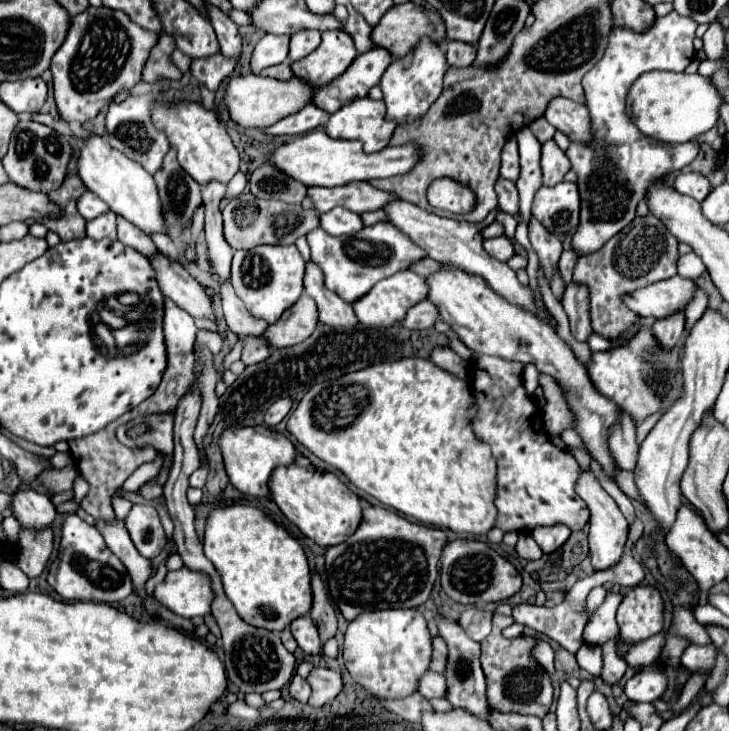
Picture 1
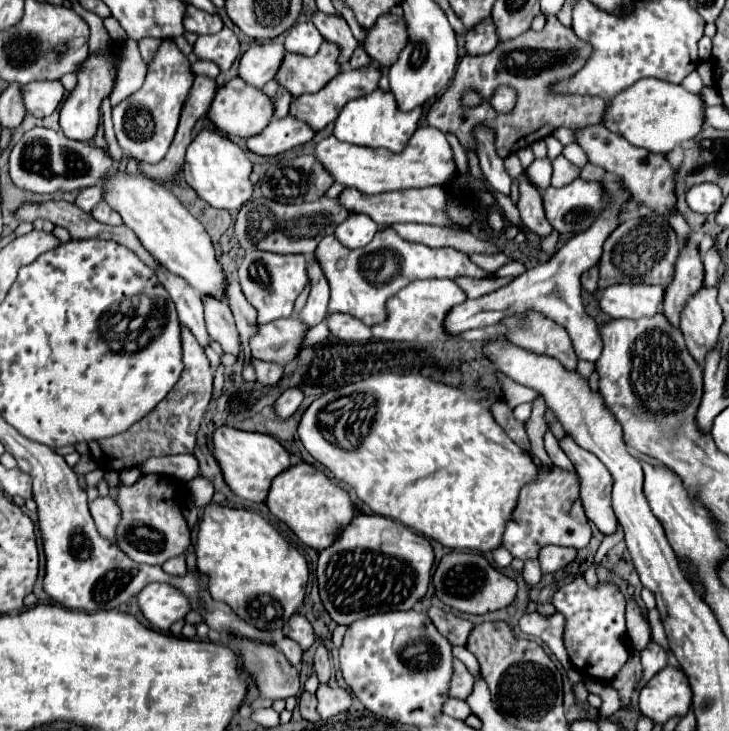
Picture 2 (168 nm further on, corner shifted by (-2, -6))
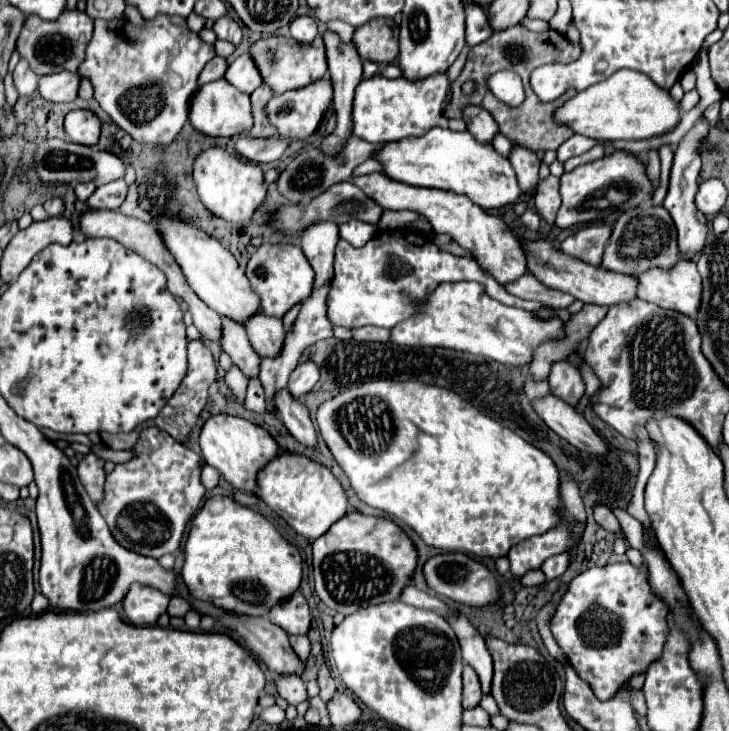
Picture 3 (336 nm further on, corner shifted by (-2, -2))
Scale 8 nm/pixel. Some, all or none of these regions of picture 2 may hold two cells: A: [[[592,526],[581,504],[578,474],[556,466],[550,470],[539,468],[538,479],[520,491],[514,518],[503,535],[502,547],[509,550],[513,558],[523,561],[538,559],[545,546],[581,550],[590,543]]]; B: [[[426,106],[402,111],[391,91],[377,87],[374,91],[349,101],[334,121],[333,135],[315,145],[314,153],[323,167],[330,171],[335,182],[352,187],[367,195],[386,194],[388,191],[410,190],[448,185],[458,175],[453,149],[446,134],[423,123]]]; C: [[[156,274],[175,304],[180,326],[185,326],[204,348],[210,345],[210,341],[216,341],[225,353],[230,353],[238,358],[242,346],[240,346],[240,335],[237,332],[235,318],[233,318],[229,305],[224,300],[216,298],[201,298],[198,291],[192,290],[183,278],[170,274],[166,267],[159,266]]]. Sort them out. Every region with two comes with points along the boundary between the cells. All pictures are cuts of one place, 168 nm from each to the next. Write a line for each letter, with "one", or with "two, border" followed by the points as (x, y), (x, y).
A: one
B: two, border (422, 123), (411, 135), (406, 147), (399, 152), (351, 144), (336, 138), (333, 134)
C: two, border (202, 298), (203, 320), (211, 340)

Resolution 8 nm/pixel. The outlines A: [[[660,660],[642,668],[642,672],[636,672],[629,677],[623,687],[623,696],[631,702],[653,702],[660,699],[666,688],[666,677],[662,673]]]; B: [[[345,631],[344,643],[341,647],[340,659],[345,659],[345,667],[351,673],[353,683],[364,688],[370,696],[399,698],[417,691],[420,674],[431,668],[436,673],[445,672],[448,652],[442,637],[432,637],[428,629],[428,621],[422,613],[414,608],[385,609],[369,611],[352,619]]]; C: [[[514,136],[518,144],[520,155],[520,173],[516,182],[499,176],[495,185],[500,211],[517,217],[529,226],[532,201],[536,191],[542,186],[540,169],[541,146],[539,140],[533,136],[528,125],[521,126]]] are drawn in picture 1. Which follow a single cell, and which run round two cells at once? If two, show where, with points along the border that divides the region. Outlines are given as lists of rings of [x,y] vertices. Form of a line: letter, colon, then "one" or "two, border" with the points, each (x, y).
A: one
B: two, border (432, 637), (429, 659), (430, 667)
C: two, border (516, 182), (519, 198), (520, 214)

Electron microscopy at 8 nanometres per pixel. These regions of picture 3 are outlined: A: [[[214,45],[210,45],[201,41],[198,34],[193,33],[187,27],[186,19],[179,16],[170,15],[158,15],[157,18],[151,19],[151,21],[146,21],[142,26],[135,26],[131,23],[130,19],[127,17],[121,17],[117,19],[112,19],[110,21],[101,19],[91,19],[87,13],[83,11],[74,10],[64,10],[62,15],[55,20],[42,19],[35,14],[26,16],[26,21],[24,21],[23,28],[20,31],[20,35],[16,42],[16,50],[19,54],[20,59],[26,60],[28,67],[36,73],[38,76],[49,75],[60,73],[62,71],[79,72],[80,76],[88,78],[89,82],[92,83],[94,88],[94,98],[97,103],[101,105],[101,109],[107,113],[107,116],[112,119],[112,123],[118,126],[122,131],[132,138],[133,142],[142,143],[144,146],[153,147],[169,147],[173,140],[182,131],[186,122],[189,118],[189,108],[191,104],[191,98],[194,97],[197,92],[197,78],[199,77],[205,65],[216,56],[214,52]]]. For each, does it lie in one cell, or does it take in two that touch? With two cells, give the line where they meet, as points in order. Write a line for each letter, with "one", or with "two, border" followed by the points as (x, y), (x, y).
A: two, border (94, 20), (92, 35), (86, 46), (83, 60), (77, 69), (78, 71)

